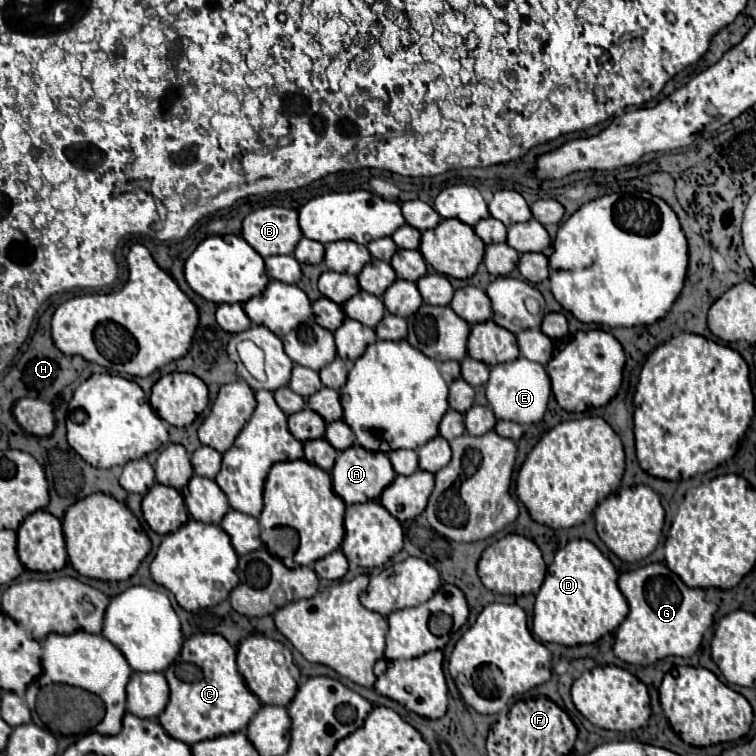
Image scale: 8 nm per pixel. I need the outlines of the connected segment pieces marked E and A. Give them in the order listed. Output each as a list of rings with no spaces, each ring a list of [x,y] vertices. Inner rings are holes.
[[[518,357],[510,363],[500,363],[490,369],[490,379],[486,383],[486,399],[492,405],[498,419],[516,421],[522,425],[538,423],[548,405],[550,397],[550,377],[540,363],[530,363],[526,357]]]
[[[358,443],[340,451],[338,459],[332,467],[332,481],[334,481],[334,491],[344,499],[344,503],[366,503],[372,499],[378,499],[380,493],[394,481],[396,473],[392,469],[392,463],[386,453],[382,451],[368,451],[360,447]]]

